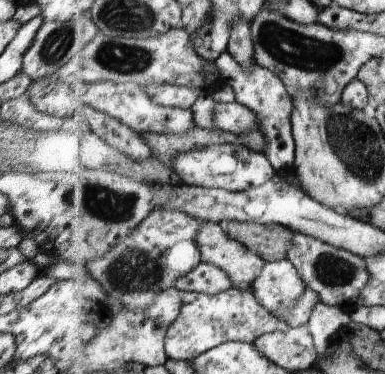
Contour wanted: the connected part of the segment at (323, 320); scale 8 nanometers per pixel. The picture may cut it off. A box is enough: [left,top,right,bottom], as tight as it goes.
[306,302,350,358]

